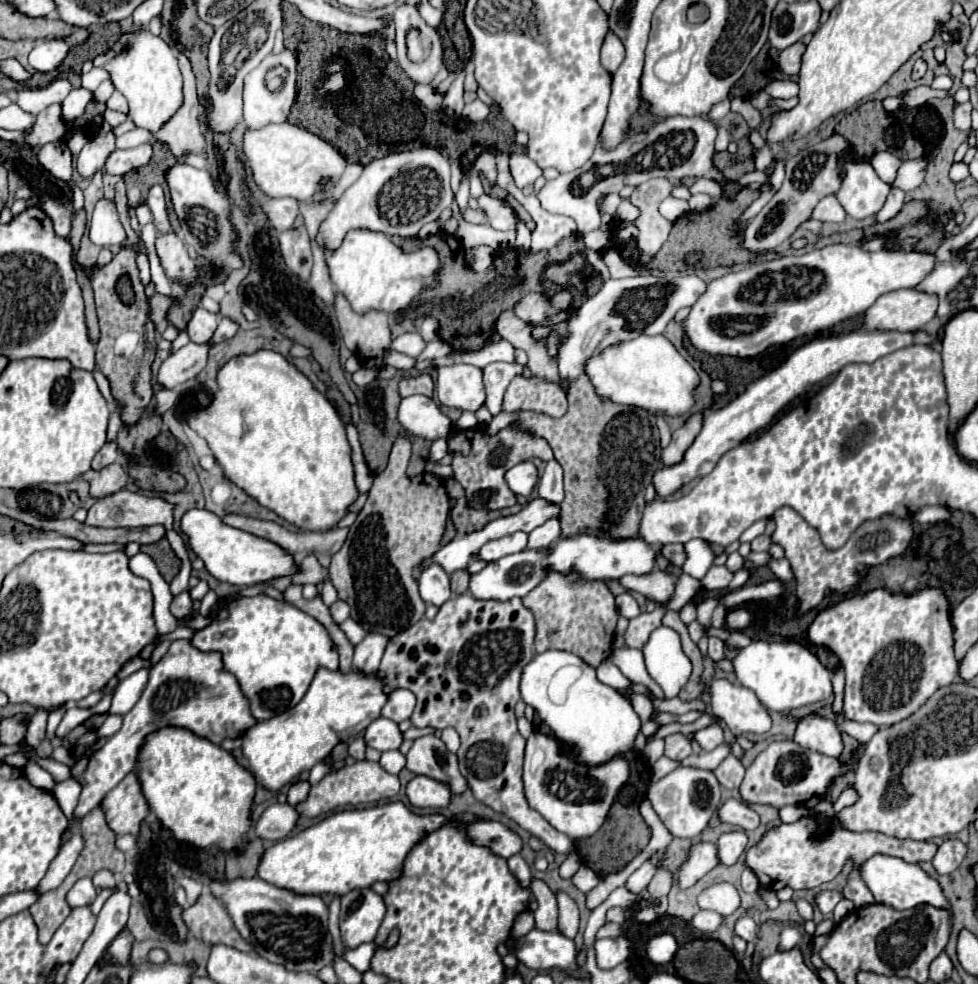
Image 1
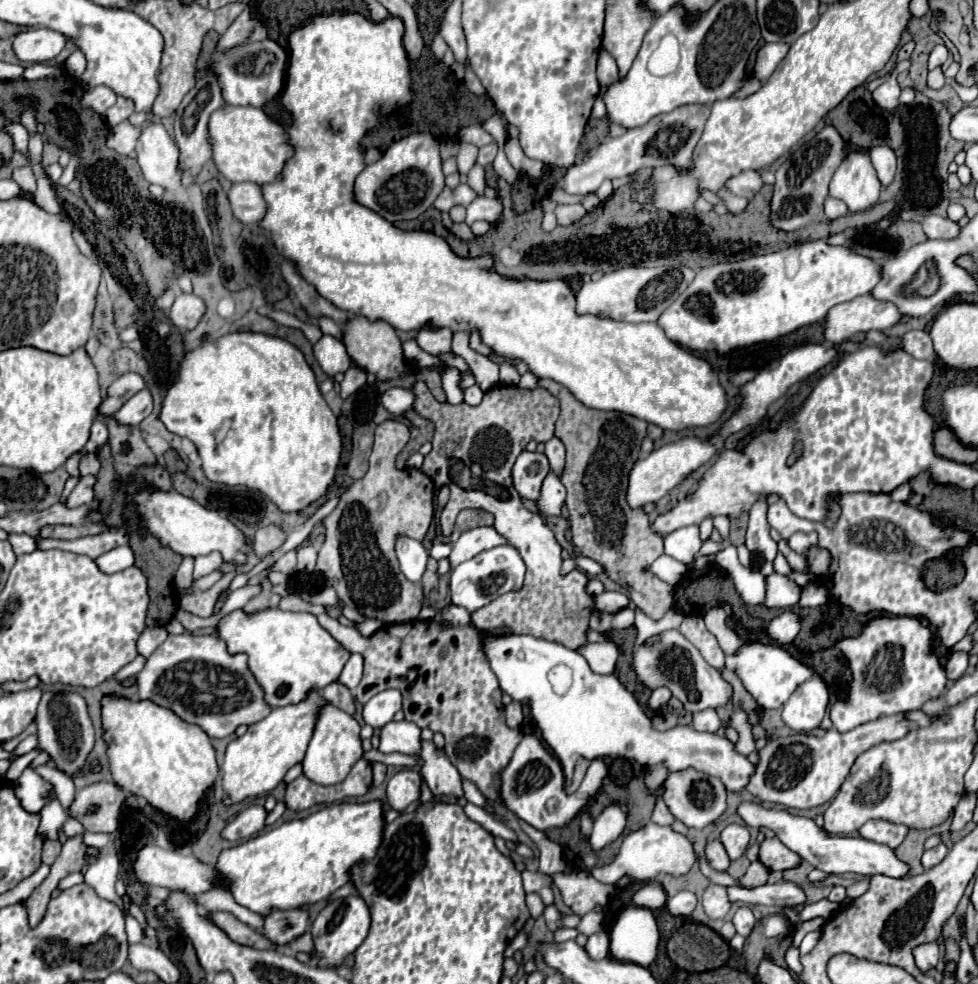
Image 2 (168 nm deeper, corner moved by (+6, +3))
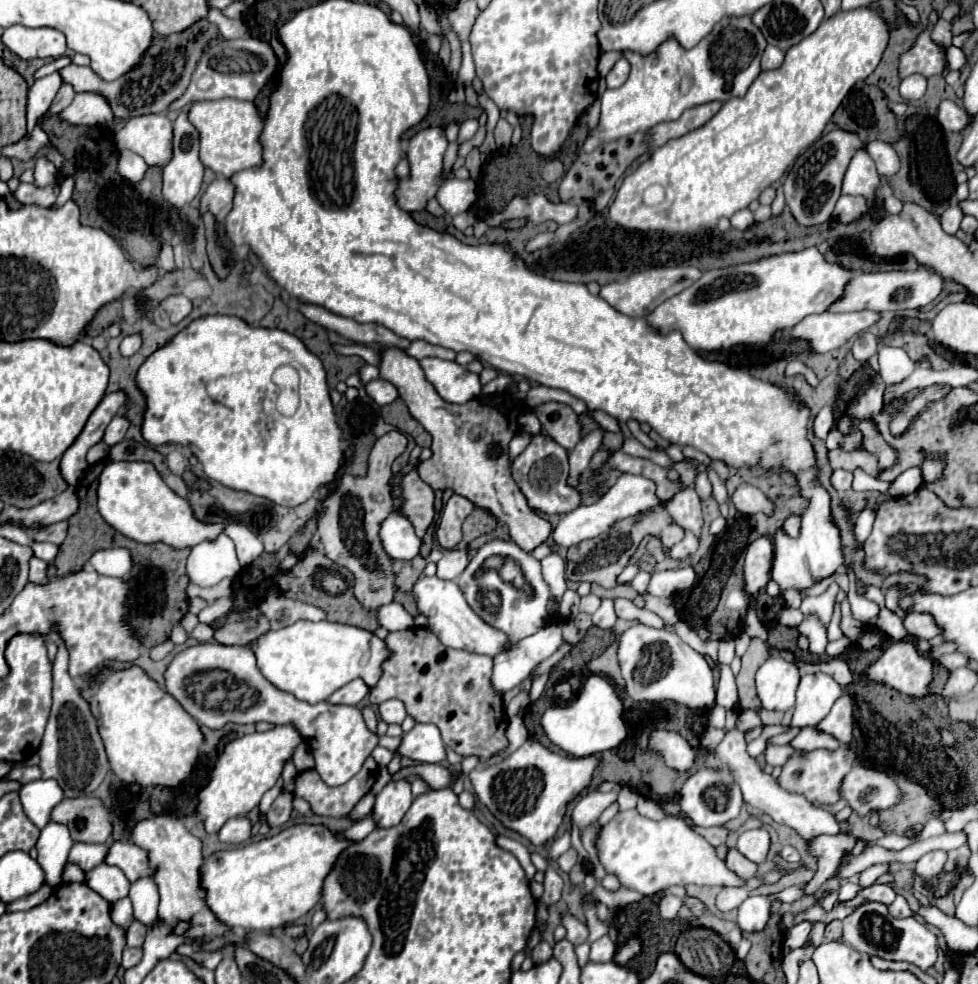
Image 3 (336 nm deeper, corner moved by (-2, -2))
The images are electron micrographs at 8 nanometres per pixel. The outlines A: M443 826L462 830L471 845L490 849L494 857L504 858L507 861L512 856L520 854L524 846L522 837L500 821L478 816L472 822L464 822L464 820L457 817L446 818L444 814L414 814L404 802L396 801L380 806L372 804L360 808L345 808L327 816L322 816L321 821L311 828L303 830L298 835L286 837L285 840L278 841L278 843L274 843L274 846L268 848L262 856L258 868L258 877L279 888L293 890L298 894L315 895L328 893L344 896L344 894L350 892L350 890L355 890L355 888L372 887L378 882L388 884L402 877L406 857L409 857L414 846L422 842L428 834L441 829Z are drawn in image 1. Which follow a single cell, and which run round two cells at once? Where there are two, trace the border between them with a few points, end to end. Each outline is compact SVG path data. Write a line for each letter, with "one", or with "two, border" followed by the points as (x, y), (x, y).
A: one

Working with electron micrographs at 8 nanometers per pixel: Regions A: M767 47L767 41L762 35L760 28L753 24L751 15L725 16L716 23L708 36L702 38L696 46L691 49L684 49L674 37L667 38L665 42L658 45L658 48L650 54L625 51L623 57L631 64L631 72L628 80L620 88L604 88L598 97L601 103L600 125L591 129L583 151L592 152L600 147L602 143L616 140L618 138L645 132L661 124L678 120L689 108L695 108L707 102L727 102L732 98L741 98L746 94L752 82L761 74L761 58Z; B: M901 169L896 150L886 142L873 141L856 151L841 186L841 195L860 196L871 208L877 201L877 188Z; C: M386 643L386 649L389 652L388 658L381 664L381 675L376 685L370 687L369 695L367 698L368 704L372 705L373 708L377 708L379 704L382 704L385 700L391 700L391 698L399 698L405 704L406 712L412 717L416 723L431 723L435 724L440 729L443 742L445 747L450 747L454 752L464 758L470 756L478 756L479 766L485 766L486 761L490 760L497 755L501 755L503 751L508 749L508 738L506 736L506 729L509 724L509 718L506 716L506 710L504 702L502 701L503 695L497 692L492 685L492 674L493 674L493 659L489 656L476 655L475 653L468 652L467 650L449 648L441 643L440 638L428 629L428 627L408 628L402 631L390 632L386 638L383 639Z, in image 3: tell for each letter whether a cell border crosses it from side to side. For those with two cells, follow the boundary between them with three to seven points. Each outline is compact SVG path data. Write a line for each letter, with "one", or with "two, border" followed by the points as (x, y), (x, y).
A: one
B: two, border (865, 147), (865, 151), (873, 161), (877, 173), (883, 180)
C: one

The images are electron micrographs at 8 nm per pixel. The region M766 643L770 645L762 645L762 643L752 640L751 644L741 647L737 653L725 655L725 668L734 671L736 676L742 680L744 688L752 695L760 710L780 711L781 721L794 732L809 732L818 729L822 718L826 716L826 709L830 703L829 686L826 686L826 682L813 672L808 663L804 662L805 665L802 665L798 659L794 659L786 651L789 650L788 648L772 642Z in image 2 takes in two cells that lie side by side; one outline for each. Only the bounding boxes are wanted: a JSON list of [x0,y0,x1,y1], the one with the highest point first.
[[725,640,814,711],[780,673,830,732]]

